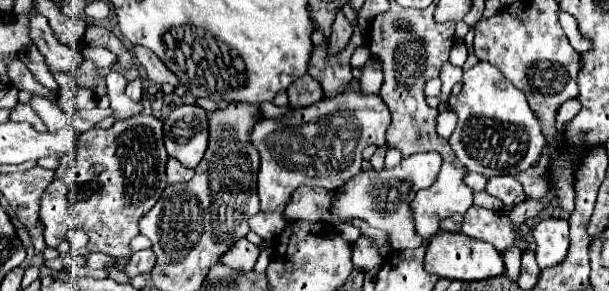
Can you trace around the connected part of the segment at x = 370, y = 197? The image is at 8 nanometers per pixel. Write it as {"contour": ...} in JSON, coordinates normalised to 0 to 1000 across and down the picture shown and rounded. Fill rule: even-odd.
{"contour":[[[683,526],[663,540],[644,581],[631,574],[624,588],[614,581],[591,588],[588,601],[581,601],[581,615],[568,622],[562,643],[548,656],[548,691],[542,698],[542,732],[548,746],[548,766],[571,766],[578,753],[594,753],[604,773],[637,801],[640,835],[650,863],[690,849],[696,828],[680,794],[673,698],[686,649],[700,649],[716,622],[722,567],[726,567],[726,540],[719,526]]]}

